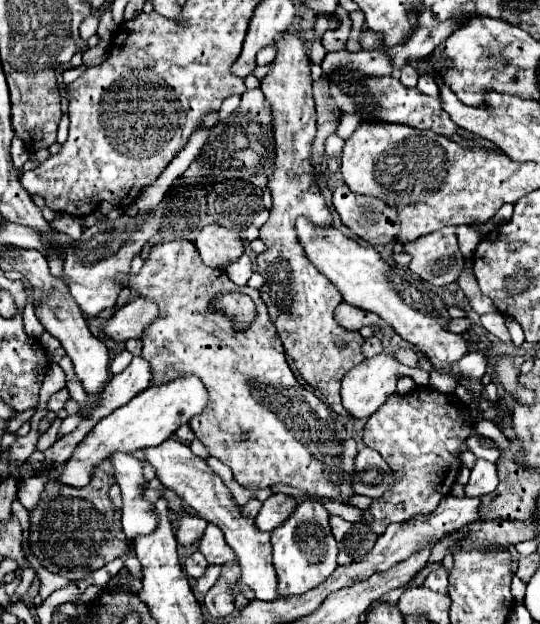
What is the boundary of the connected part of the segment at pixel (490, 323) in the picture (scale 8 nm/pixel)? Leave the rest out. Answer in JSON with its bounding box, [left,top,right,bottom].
[480,311,512,345]

